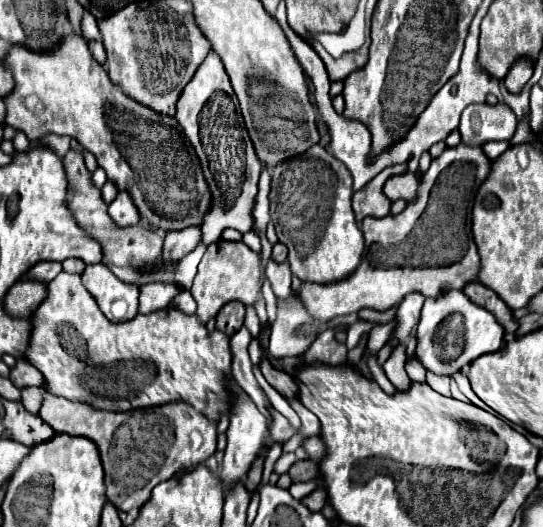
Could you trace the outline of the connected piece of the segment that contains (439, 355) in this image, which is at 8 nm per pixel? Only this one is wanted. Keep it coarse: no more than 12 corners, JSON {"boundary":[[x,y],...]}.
{"boundary":[[462,292],[426,298],[416,356],[454,374],[502,348],[494,314]]}

